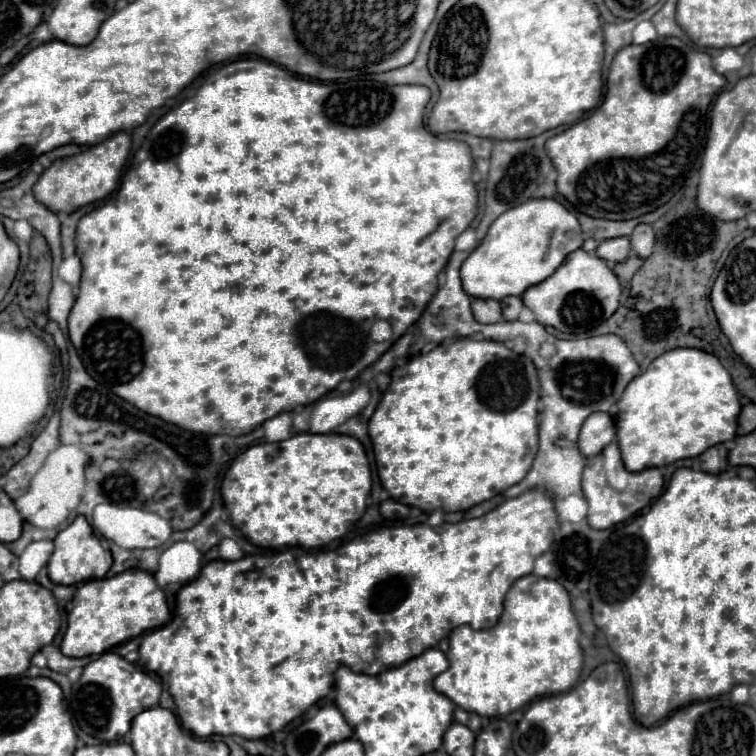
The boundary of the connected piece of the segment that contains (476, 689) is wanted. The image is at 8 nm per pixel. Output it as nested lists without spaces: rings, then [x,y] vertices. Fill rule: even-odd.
[[[526,575],[506,593],[504,613],[494,627],[474,631],[462,625],[452,631],[446,652],[450,667],[434,679],[434,689],[464,711],[482,717],[508,715],[536,697],[576,685],[582,671],[578,637],[580,627],[566,589],[554,579]]]

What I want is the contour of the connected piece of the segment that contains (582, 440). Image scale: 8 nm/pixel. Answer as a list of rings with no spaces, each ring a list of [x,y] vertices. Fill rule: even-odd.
[[[596,411],[584,421],[578,437],[578,447],[582,455],[592,457],[598,455],[598,451],[602,451],[602,447],[606,447],[614,437],[616,437],[614,417],[610,413]]]

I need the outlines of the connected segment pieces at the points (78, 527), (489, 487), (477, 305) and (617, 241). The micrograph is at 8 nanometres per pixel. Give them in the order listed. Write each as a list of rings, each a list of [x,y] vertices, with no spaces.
[[[78,515],[72,525],[62,529],[54,539],[54,553],[48,561],[48,575],[58,585],[76,585],[88,579],[102,579],[112,567],[112,555],[102,547],[94,529],[88,525],[84,515]]]
[[[466,337],[462,341],[442,343],[442,345],[434,347],[432,351],[418,355],[400,367],[394,367],[390,373],[390,379],[392,381],[390,381],[388,389],[384,391],[384,395],[368,423],[368,435],[374,445],[378,477],[394,501],[418,507],[426,513],[432,513],[436,509],[442,509],[446,513],[448,511],[468,511],[470,507],[474,507],[486,499],[492,499],[494,495],[504,493],[506,489],[510,489],[512,485],[516,485],[518,481],[524,479],[524,475],[532,467],[534,455],[538,451],[538,399],[540,399],[538,373],[536,373],[534,363],[528,357],[516,355],[512,349],[508,349],[504,343],[498,343],[498,341]]]
[[[474,299],[472,313],[480,323],[498,323],[502,321],[502,309],[496,299]]]
[[[628,237],[606,239],[596,247],[596,255],[608,263],[622,263],[630,255],[630,239]]]

